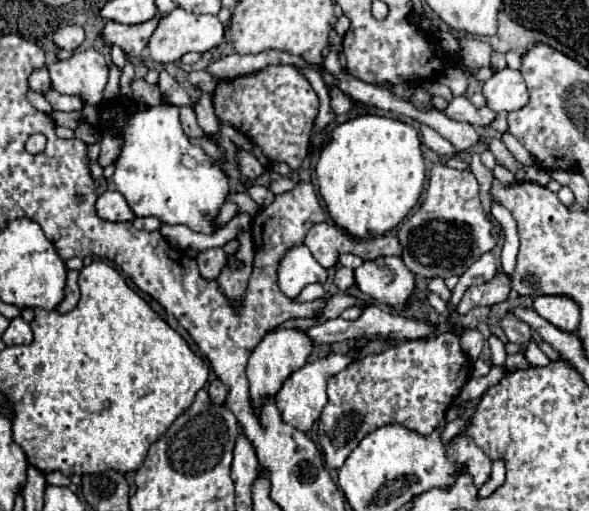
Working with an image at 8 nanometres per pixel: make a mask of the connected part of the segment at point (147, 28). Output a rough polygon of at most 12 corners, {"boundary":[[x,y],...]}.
{"boundary":[[160,17],[122,25],[106,21],[106,47],[118,45],[128,59],[140,57]]}

